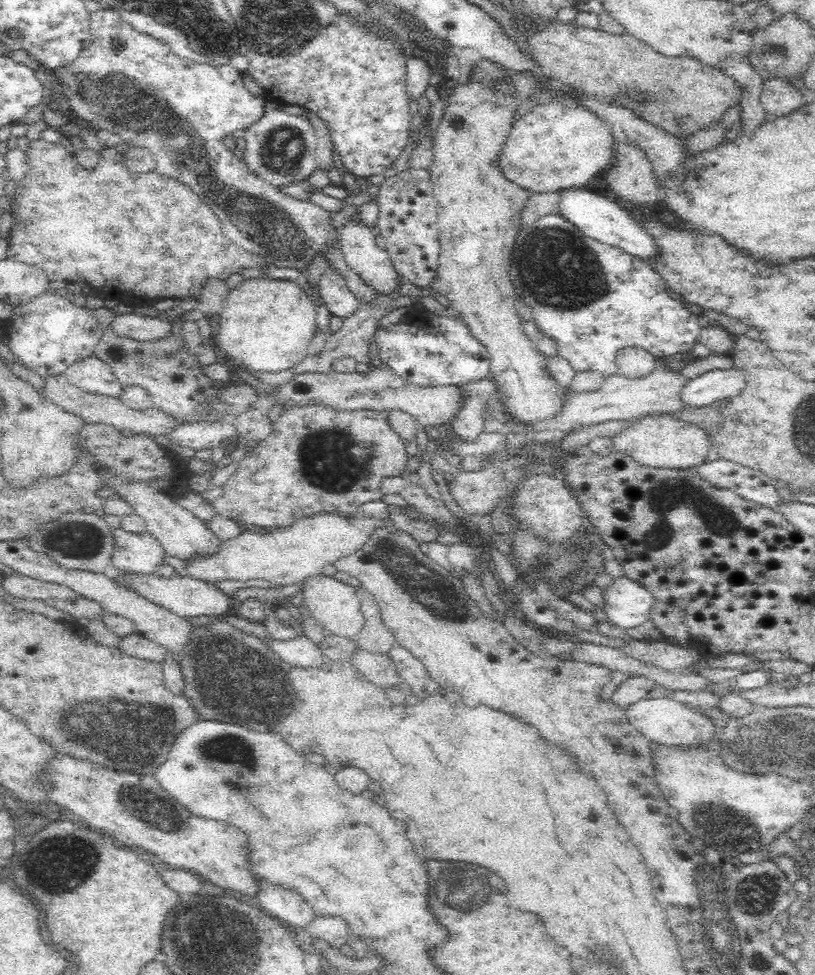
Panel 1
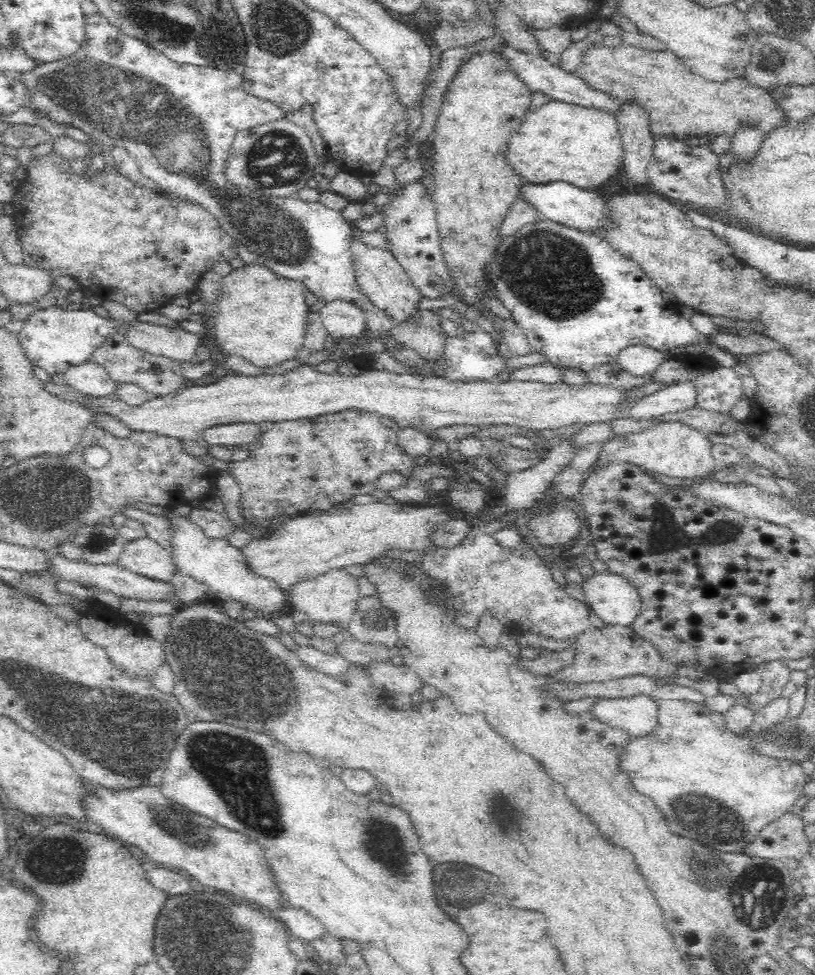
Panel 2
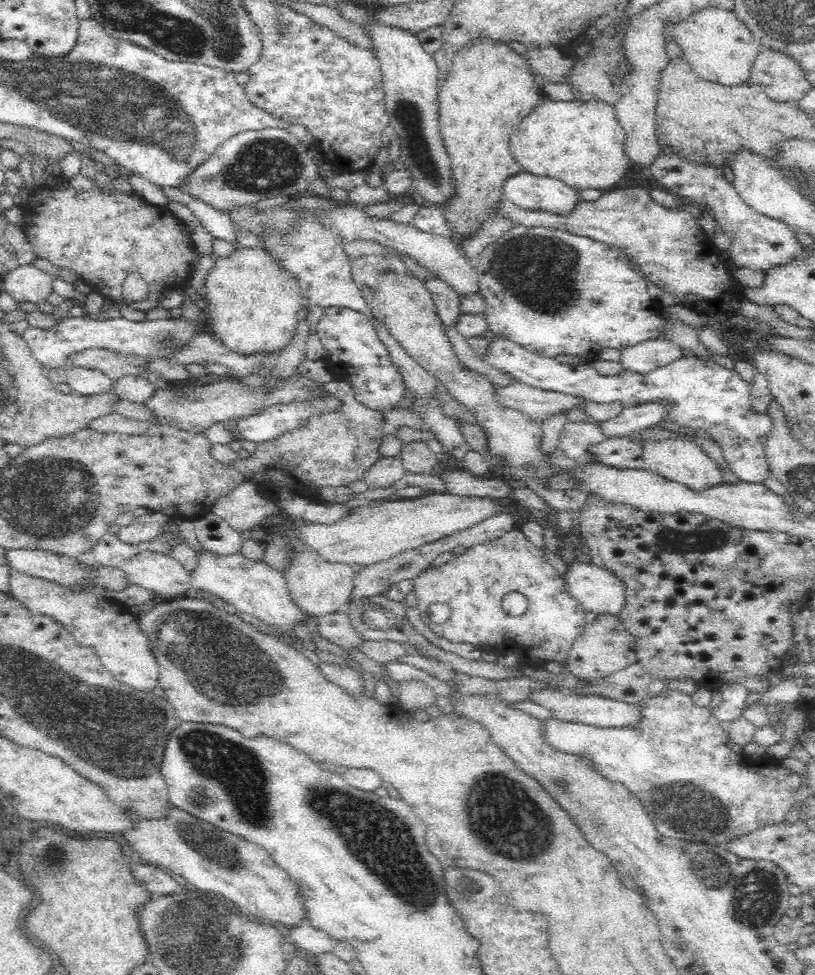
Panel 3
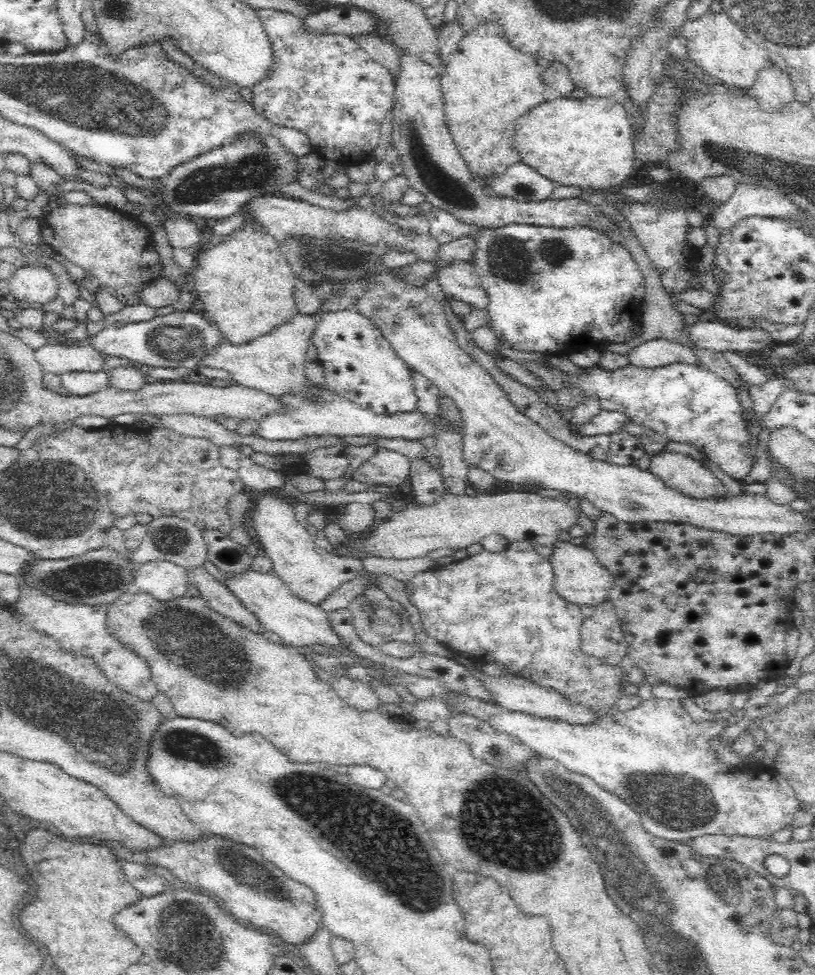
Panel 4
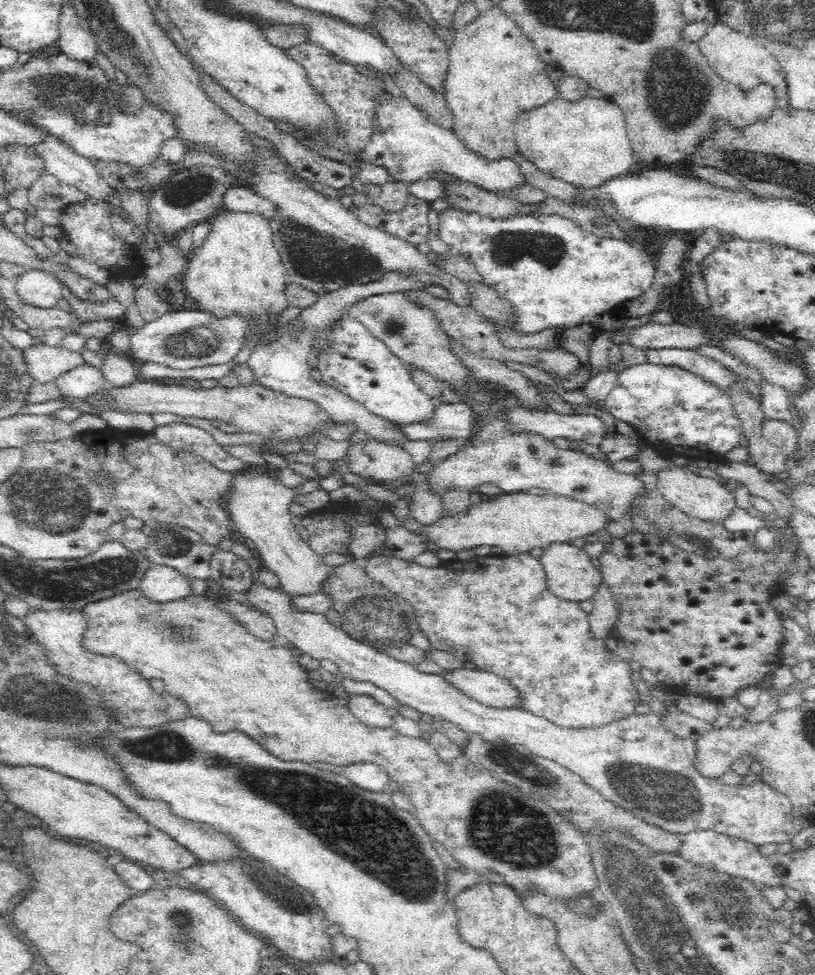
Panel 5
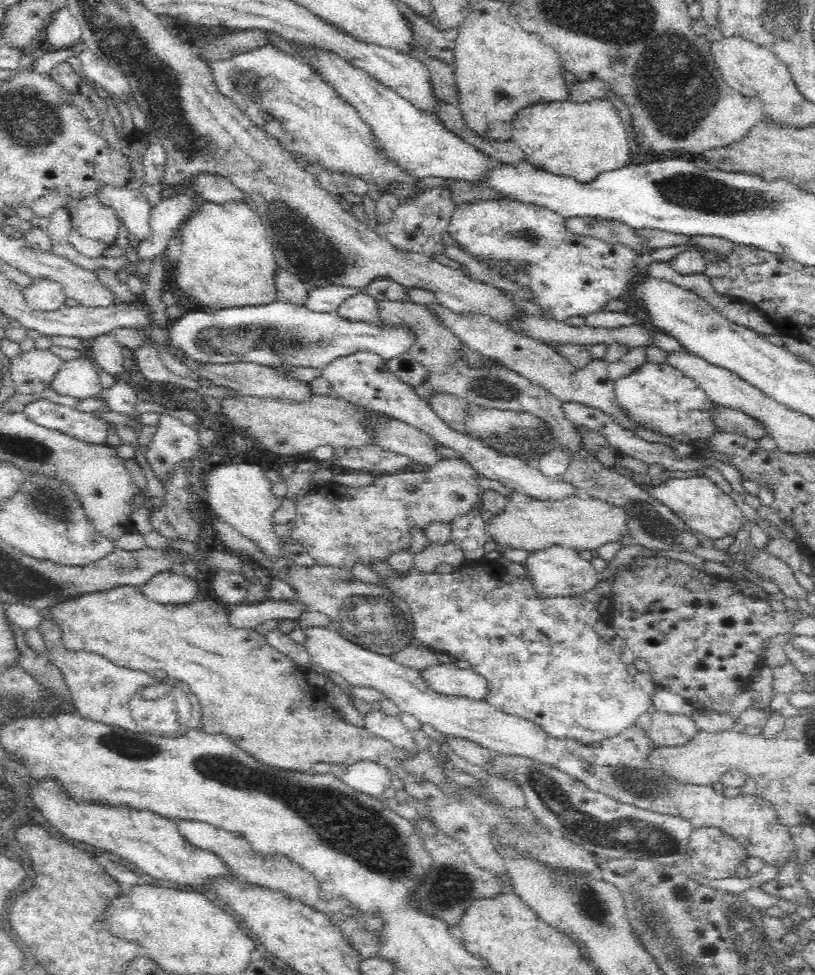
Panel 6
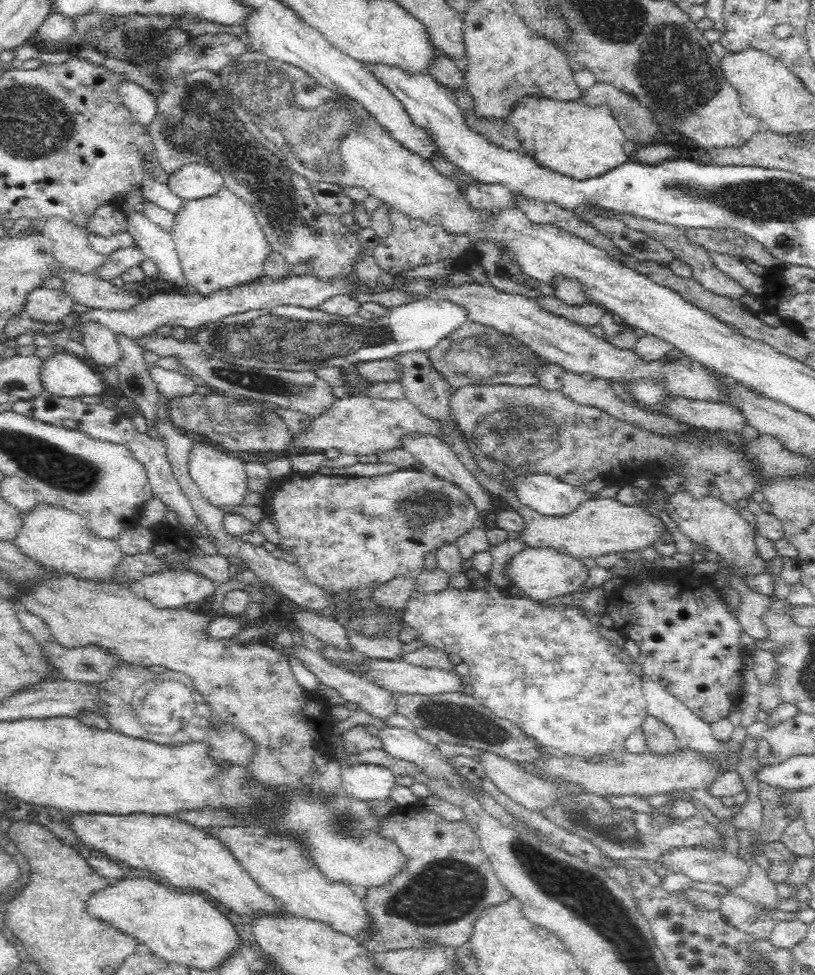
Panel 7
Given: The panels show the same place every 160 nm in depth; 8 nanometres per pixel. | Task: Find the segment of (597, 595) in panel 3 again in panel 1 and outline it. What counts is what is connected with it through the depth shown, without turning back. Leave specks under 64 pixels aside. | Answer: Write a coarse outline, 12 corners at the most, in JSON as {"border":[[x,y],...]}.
{"border":[[623,576],[602,591],[620,628],[650,621],[654,595]]}

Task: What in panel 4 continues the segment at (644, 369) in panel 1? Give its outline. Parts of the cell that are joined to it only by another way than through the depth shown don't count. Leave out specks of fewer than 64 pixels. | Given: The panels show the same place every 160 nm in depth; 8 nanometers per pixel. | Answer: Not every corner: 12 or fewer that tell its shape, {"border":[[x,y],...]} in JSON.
{"border":[[664,339],[642,342],[626,357],[630,366],[654,369],[698,363],[689,348]]}

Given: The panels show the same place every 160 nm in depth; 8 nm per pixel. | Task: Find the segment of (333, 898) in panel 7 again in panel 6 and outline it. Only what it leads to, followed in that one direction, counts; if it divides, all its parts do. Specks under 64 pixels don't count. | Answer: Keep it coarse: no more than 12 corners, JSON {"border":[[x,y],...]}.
{"border":[[173,818],[180,836],[253,885],[284,891],[331,917],[317,882],[287,858],[262,858],[239,834]]}

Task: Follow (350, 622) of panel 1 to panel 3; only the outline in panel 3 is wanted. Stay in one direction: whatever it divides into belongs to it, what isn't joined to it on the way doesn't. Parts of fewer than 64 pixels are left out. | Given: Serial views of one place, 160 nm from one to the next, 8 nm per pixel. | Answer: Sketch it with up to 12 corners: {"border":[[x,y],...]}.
{"border":[[294,542],[284,576],[317,619],[352,601],[356,573]]}

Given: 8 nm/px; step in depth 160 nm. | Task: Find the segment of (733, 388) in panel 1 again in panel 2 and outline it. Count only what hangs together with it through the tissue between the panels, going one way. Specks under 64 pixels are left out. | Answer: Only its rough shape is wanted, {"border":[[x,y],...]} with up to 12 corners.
{"border":[[683,380],[642,398],[630,412],[644,420],[694,408],[698,389]]}

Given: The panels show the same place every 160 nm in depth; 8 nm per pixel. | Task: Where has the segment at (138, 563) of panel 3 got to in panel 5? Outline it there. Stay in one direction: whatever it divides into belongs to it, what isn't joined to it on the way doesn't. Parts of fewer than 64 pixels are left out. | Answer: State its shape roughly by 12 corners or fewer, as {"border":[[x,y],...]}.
{"border":[[151,564],[139,589],[152,602],[190,594],[189,578]]}

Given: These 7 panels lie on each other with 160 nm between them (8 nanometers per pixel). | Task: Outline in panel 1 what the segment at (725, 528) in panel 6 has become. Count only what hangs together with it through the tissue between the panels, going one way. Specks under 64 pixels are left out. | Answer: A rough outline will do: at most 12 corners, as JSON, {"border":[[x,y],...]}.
{"border":[[651,415],[613,436],[617,452],[652,468],[705,463],[709,436]]}

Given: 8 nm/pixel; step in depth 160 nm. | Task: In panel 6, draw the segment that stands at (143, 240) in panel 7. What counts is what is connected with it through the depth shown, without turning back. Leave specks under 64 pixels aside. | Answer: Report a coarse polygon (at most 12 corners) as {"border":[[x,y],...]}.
{"border":[[102,184],[95,198],[130,234],[150,236],[150,204],[136,186]]}

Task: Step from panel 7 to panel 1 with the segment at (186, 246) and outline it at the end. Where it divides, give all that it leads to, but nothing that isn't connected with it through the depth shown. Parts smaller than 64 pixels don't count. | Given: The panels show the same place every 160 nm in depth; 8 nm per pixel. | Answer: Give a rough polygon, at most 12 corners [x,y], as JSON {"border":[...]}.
{"border":[[244,279],[212,342],[252,372],[308,357],[316,306],[289,279]]}

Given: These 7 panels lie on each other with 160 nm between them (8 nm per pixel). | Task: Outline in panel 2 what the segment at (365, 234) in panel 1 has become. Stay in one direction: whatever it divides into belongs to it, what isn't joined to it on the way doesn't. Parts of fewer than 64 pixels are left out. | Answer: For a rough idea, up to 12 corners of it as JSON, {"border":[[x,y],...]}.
{"border":[[351,238],[357,284],[396,322],[422,296],[392,253]]}

